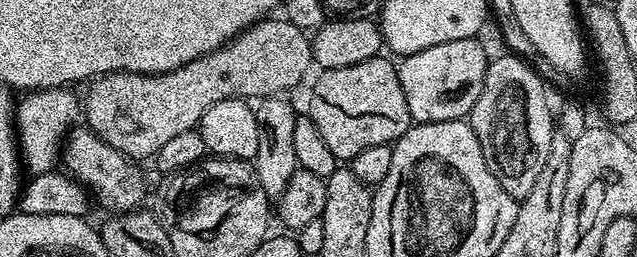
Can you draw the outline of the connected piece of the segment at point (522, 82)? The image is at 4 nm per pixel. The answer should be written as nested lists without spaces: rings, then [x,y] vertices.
[[[505,56],[495,61],[493,58],[487,64],[484,87],[480,99],[470,108],[468,124],[473,127],[476,139],[480,139],[488,171],[496,175],[508,195],[521,199],[532,191],[536,175],[540,175],[540,167],[544,167],[544,159],[548,159],[556,117],[546,102],[543,78],[521,57]]]

